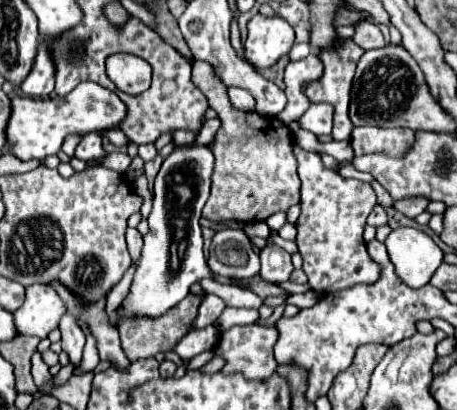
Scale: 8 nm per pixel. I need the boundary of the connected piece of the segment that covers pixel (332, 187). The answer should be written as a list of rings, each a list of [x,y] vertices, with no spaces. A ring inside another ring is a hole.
[[[294,145],[298,159],[300,189],[300,217],[296,221],[296,245],[304,259],[304,271],[308,283],[320,295],[334,293],[356,283],[374,283],[380,277],[380,267],[368,257],[362,231],[366,217],[376,205],[376,195],[370,183],[356,179],[344,179],[338,171],[330,171],[322,165],[322,159]]]

